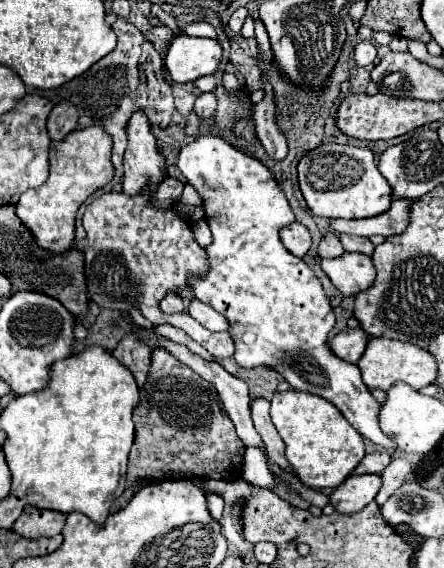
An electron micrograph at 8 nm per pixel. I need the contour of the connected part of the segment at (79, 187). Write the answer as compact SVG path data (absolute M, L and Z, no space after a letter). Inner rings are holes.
M100 126L76 130L64 142L52 142L48 180L40 188L24 192L16 204L18 218L32 232L40 248L56 254L72 248L74 220L80 204L92 192L106 186L114 176L110 152L112 152L112 138Z

